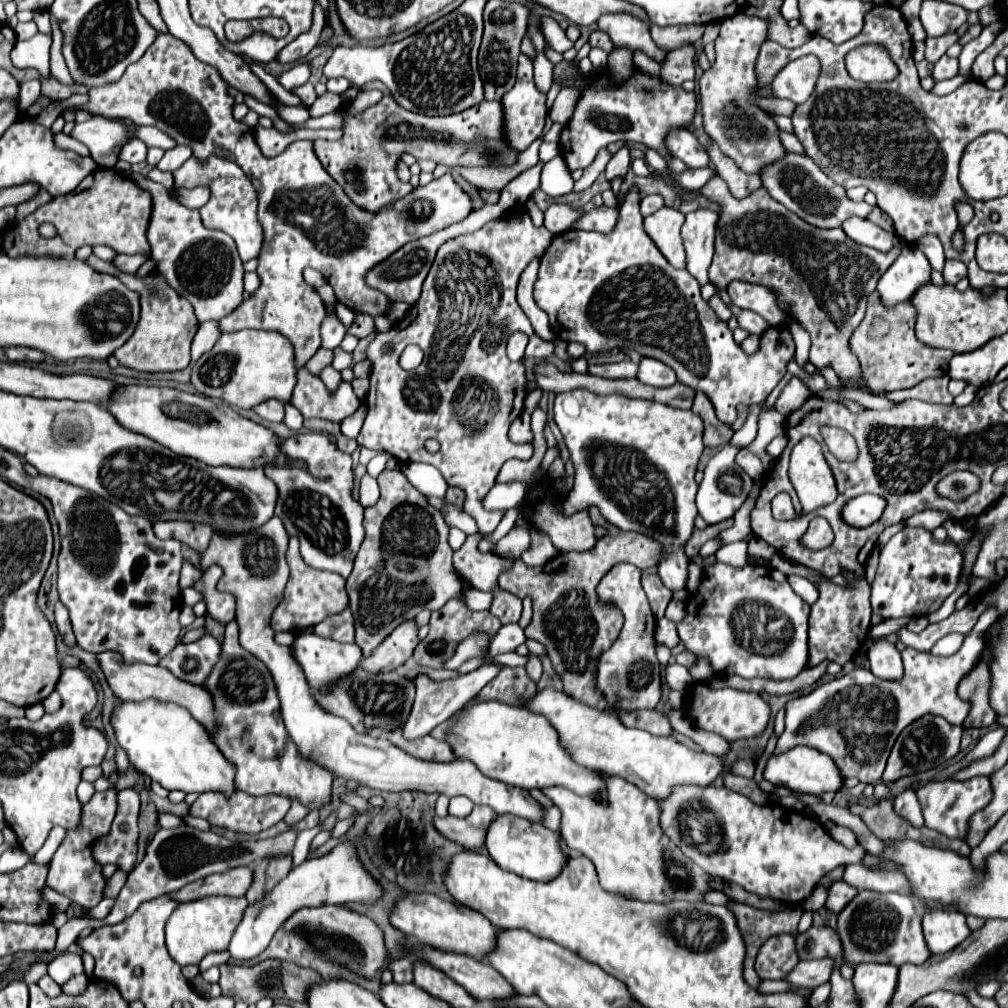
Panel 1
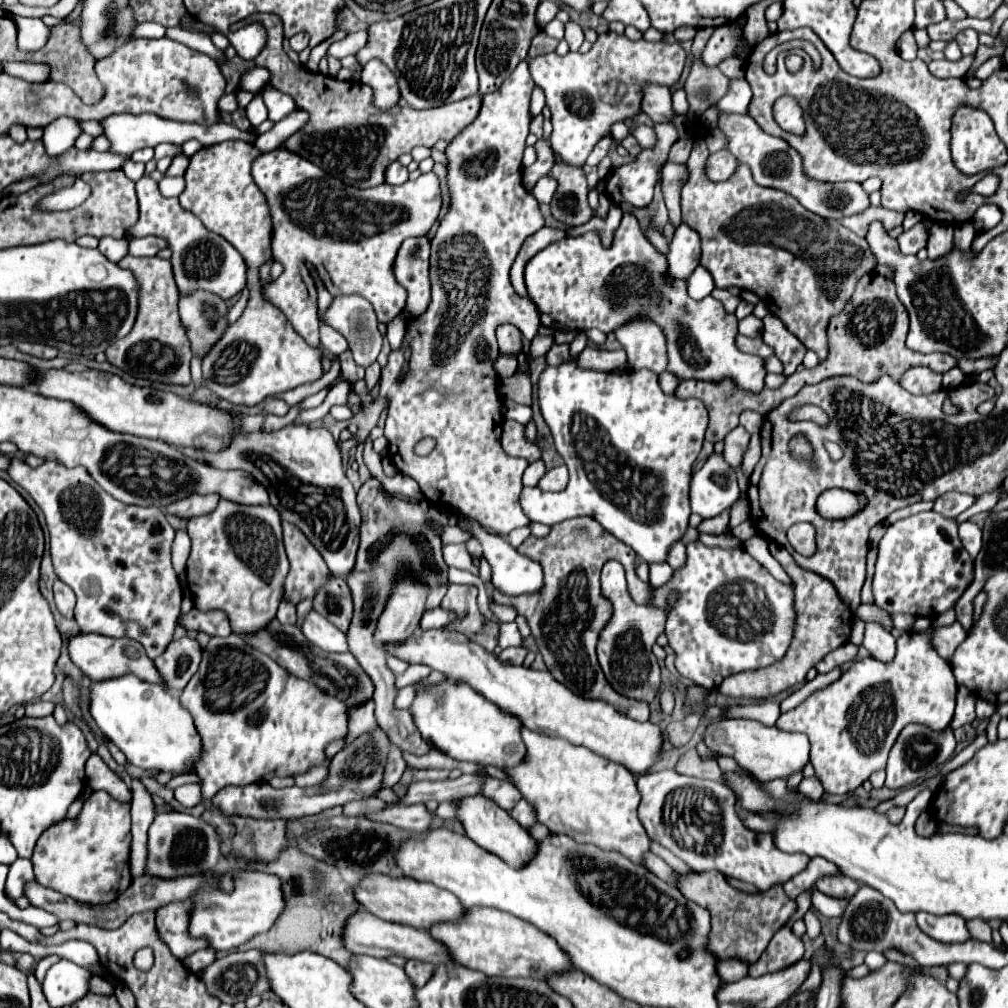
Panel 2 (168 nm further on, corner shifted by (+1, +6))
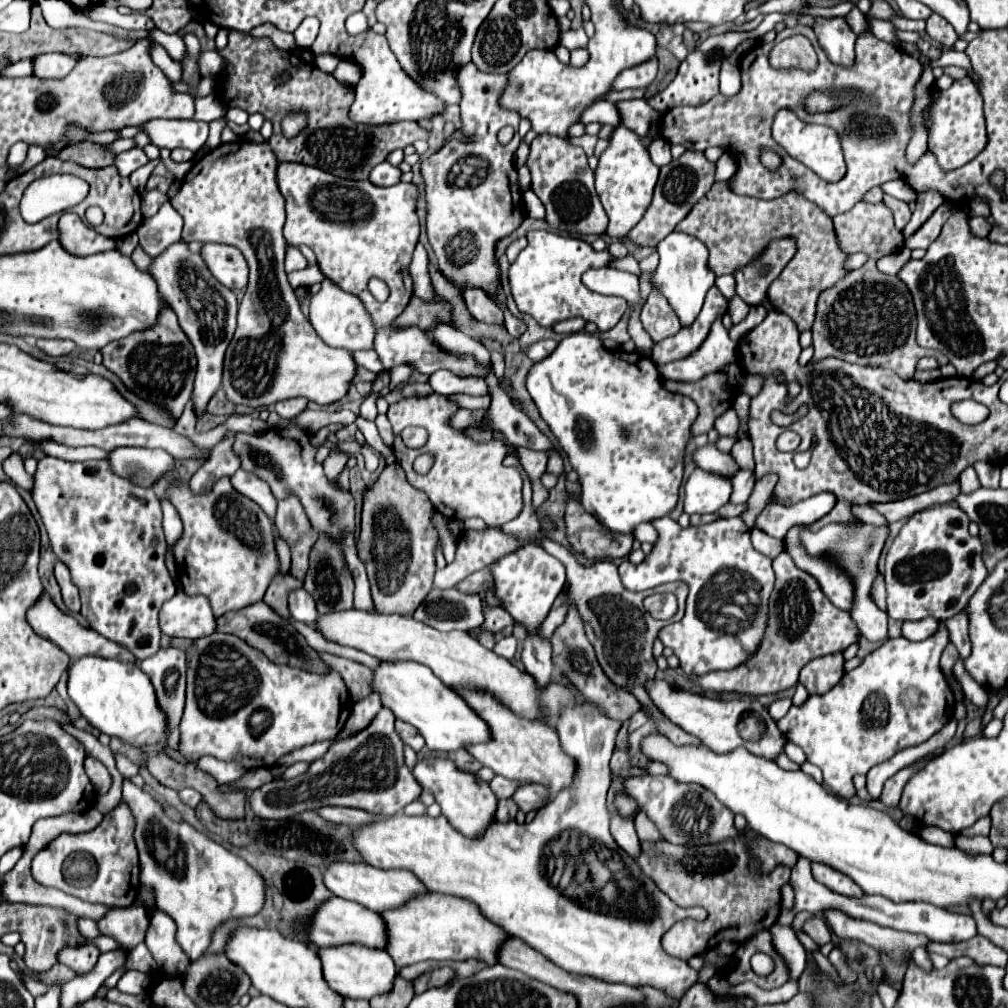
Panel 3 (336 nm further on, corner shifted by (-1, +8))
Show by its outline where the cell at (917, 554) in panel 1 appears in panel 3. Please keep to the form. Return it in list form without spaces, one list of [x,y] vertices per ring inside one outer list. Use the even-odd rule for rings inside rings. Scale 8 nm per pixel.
[[[937,505],[915,513],[895,537],[885,559],[887,615],[899,621],[935,617],[945,621],[961,613],[971,593],[987,577],[983,543],[969,535],[969,517],[959,507]]]

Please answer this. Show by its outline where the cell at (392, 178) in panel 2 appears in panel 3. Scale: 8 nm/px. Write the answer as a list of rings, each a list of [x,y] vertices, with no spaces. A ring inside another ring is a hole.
[[[387,161],[375,165],[375,169],[371,169],[371,173],[369,173],[369,181],[379,187],[391,187],[391,185],[399,183],[399,177],[401,177],[401,171],[397,167],[389,165]]]

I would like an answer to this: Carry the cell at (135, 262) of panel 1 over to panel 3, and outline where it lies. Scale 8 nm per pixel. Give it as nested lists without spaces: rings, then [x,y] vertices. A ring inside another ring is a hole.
[[[169,205],[161,207],[157,215],[145,219],[139,229],[139,245],[151,255],[157,257],[167,245],[175,243],[181,239],[181,229],[183,229],[183,217]]]

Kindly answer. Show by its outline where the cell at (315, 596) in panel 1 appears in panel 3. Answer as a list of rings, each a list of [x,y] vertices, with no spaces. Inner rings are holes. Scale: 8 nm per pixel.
[[[285,497],[279,501],[275,525],[279,535],[291,545],[291,575],[303,579],[309,567],[309,551],[315,543],[315,531],[309,525],[297,497]]]

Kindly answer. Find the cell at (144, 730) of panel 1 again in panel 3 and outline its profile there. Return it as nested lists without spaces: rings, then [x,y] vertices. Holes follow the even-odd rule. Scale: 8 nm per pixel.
[[[87,655],[71,661],[67,675],[69,697],[93,727],[107,735],[117,735],[127,745],[133,745],[137,749],[153,743],[165,743],[167,717],[157,705],[151,681],[137,667],[137,663]]]

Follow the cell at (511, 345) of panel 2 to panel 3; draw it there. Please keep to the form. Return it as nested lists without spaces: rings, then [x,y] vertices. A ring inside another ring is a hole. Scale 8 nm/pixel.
[[[469,287],[463,297],[465,297],[469,313],[477,321],[489,323],[489,325],[503,325],[503,313],[501,313],[501,309],[495,305],[495,301],[483,289]]]

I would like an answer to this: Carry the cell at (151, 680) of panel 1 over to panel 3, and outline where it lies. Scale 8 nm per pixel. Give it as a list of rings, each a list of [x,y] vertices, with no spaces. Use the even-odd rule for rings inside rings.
[[[43,593],[39,597],[39,601],[35,601],[35,605],[31,609],[27,609],[27,623],[31,625],[31,629],[39,635],[39,637],[45,637],[47,641],[55,643],[61,651],[65,651],[71,659],[79,659],[79,657],[85,657],[85,655],[97,655],[97,657],[115,657],[119,661],[135,661],[135,657],[123,649],[121,645],[113,643],[113,641],[107,641],[105,637],[101,637],[99,633],[95,633],[93,629],[89,627],[83,627],[77,623],[75,617],[63,613],[47,593]]]

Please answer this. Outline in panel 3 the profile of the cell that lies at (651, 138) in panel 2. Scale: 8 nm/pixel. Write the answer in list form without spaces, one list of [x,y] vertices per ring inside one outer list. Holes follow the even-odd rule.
[[[601,101],[601,103],[595,103],[591,109],[585,109],[579,123],[607,123],[611,127],[617,127],[619,125],[619,113],[617,113],[615,103]]]

